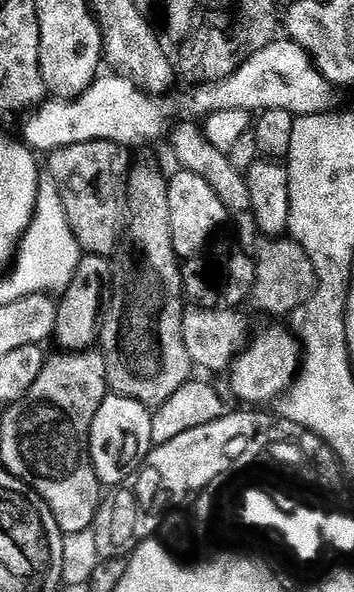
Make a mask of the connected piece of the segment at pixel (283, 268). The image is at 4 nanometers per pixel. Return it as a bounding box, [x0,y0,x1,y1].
[252,238,317,318]

